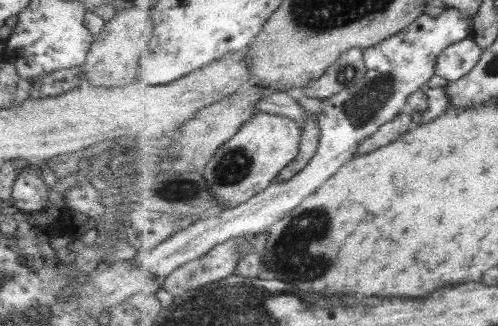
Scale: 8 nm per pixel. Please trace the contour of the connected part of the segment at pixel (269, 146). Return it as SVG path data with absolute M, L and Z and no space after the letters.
M268 112L255 113L227 143L216 151L210 162L201 170L208 182L210 193L215 194L220 204L235 207L252 199L254 195L266 191L281 172L297 158L301 150L302 131L302 125L289 117Z

